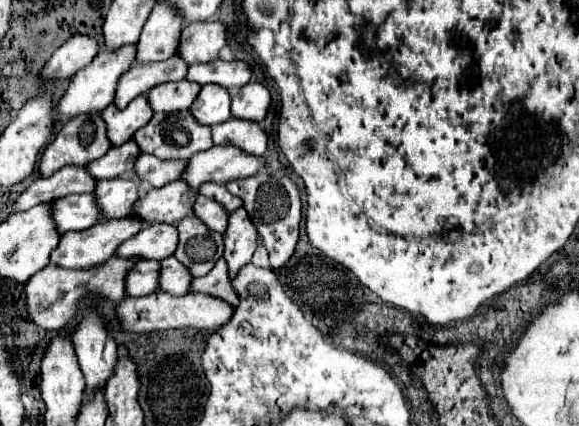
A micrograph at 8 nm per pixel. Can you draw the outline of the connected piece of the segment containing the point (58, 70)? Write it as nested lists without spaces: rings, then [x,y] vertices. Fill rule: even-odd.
[[[75,34],[51,56],[47,66],[41,70],[41,76],[47,82],[69,78],[77,70],[85,68],[93,60],[93,56],[97,56],[97,52],[99,42],[95,36]]]

